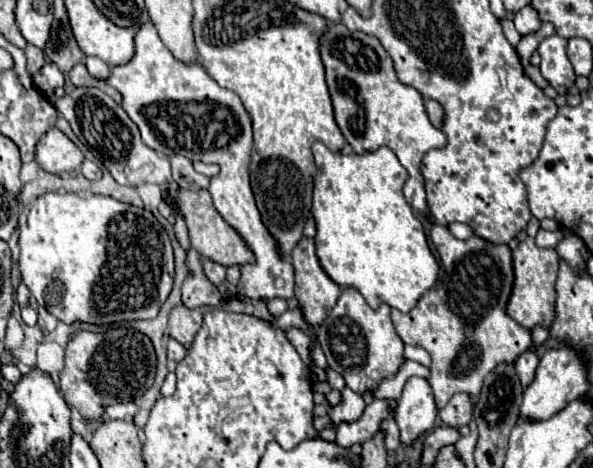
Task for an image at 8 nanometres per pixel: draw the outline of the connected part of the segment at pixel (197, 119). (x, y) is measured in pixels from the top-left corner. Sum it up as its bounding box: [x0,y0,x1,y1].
[107,22,293,300]

